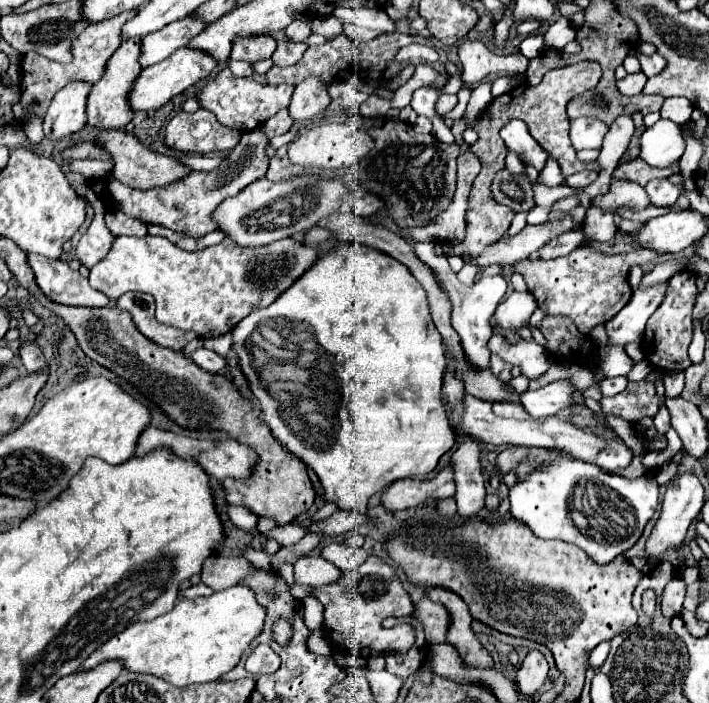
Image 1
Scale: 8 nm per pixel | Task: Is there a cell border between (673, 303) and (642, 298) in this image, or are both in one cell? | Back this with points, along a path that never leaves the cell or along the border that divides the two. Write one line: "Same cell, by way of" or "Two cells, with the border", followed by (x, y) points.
Two cells, with the border (642, 344), (647, 321), (662, 305), (668, 291), (669, 280)

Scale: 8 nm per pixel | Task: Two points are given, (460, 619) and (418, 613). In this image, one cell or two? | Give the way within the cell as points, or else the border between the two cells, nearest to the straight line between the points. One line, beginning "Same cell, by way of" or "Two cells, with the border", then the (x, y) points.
Two cells, with the border (428, 594), (429, 599), (431, 599), (433, 603), (441, 604), (449, 612), (449, 628), (444, 642)

